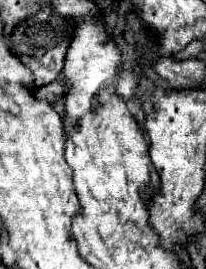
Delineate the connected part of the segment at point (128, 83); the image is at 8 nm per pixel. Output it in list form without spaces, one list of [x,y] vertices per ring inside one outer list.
[[[122,71],[122,77],[118,79],[118,93],[122,93],[122,97],[130,99],[134,95],[136,89],[136,77],[132,71]]]

